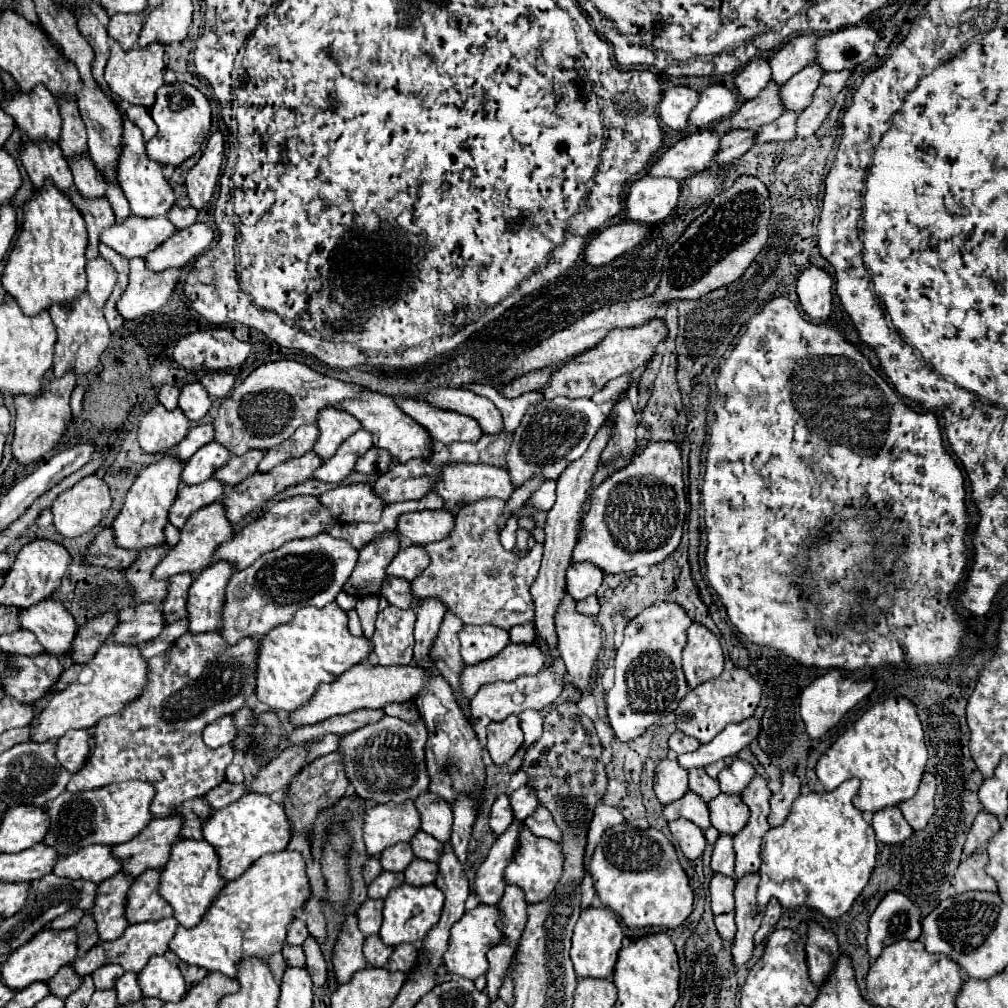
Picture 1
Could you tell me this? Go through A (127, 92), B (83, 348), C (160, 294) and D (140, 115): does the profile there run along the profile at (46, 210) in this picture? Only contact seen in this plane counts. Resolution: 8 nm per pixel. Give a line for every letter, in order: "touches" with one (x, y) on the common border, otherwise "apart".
A: apart
B: touches (78, 296)
C: apart
D: apart

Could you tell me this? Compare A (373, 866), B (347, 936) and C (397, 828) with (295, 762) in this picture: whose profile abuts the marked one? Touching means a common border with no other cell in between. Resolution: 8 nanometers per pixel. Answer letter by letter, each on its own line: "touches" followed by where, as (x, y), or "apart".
A: apart
B: apart
C: apart

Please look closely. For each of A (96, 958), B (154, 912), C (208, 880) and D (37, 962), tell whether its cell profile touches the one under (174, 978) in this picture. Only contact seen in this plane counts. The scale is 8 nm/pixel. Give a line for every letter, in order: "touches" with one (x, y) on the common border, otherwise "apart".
A: touches (148, 960)
B: apart
C: apart
D: apart

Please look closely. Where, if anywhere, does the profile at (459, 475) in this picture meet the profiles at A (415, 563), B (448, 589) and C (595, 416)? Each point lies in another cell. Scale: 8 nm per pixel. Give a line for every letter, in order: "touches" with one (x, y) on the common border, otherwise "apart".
A: apart
B: touches (482, 498)
C: touches (510, 477)

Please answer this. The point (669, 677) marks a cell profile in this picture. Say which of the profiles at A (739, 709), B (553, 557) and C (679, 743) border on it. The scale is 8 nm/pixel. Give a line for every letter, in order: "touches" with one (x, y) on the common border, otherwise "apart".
A: touches (680, 700)
B: apart
C: apart

